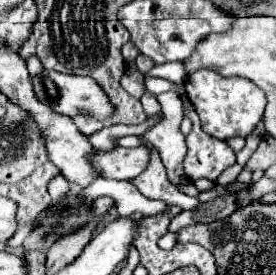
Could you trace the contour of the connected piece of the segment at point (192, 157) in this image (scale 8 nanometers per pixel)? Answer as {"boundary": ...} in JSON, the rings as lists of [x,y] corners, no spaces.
{"boundary":[[[190,109],[186,117],[194,123],[194,129],[185,137],[187,151],[183,160],[184,175],[193,182],[202,178],[214,182],[222,171],[236,163],[236,156],[228,156],[235,152],[226,141],[210,137],[200,129],[194,109]]]}

